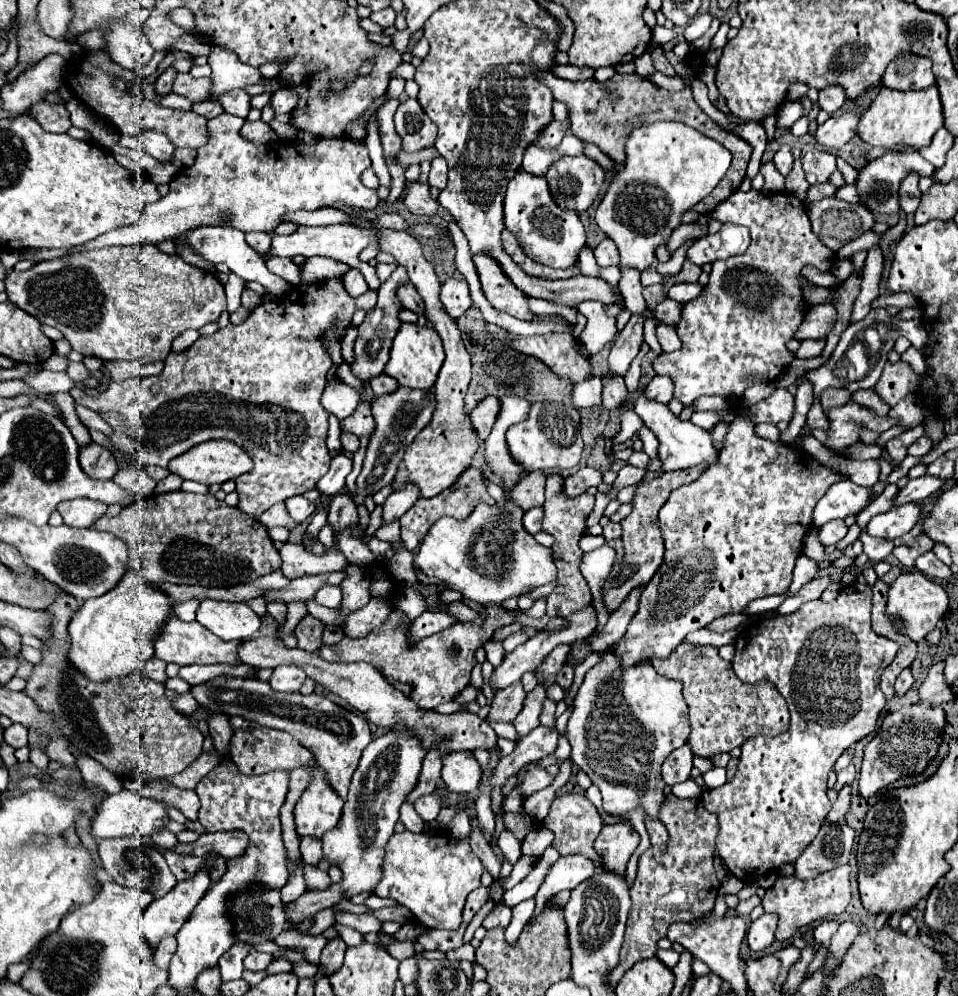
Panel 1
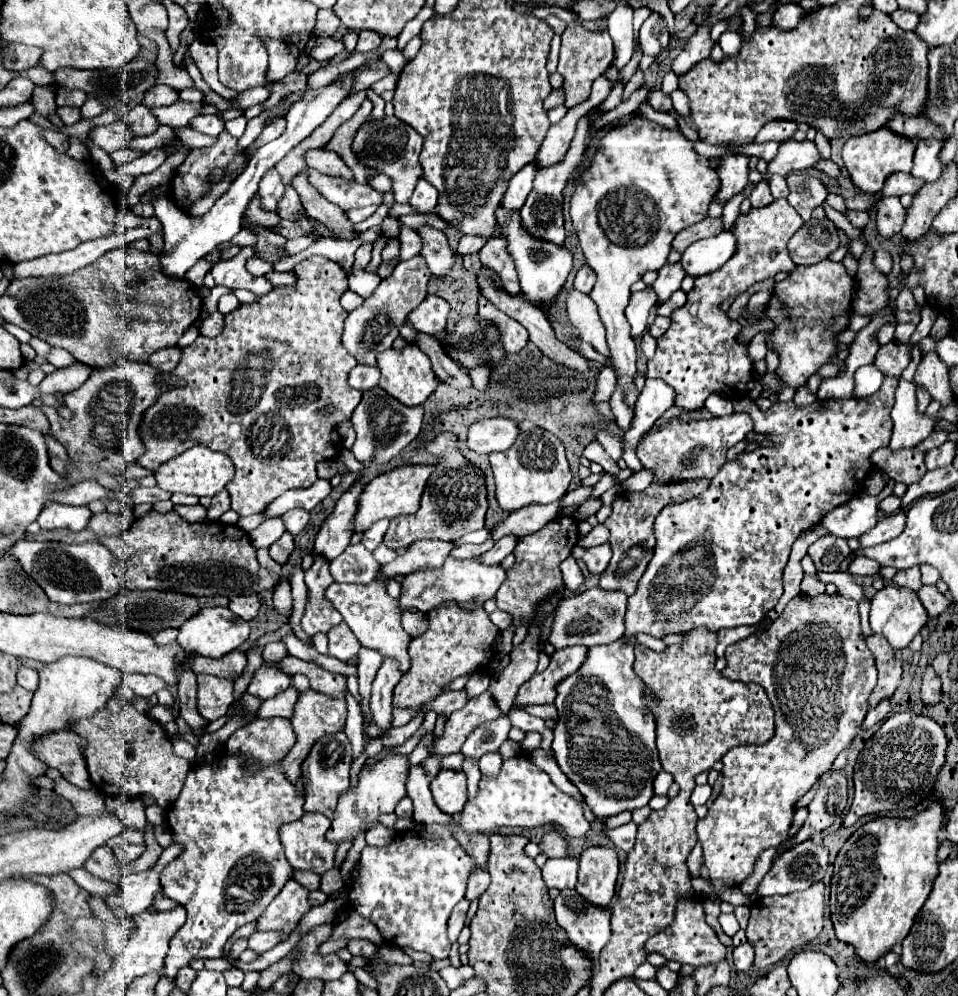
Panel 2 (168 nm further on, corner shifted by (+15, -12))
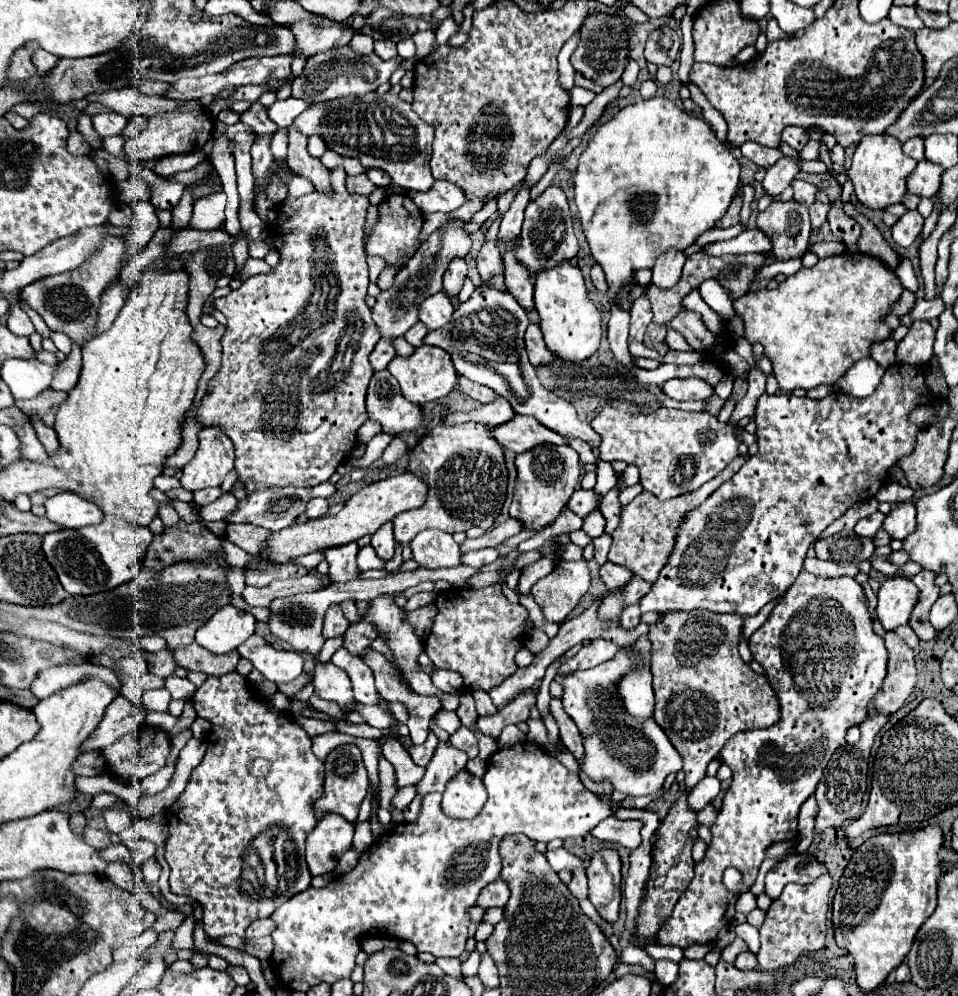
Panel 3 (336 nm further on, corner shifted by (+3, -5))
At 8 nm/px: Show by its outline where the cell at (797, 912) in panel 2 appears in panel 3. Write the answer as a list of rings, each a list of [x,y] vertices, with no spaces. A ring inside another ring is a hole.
[[[825,873],[809,885],[785,885],[781,897],[777,897],[769,911],[765,913],[765,921],[759,927],[761,933],[761,949],[757,953],[757,961],[761,971],[775,971],[779,967],[795,963],[795,959],[803,953],[817,951],[825,945],[827,931],[827,911],[829,911],[829,891],[831,891],[831,875]]]

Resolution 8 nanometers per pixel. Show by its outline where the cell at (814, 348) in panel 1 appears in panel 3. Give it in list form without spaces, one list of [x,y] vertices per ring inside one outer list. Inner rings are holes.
[[[843,253],[827,259],[819,259],[815,267],[801,267],[795,275],[779,283],[777,289],[749,291],[735,301],[735,311],[745,321],[745,337],[751,343],[761,343],[765,355],[773,363],[773,373],[783,391],[797,387],[811,389],[821,383],[833,385],[851,365],[869,357],[869,345],[883,341],[891,335],[891,329],[881,323],[889,313],[889,305],[895,303],[903,287],[899,277],[889,271],[879,259],[865,253]]]

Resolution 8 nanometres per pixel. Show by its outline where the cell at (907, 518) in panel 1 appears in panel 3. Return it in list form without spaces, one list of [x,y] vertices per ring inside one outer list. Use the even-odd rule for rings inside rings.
[[[911,501],[895,505],[885,517],[883,529],[891,539],[905,539],[915,529],[915,505]]]

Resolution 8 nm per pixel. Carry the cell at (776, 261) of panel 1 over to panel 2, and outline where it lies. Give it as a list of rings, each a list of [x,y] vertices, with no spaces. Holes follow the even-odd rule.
[[[775,200],[769,206],[751,208],[751,212],[747,216],[737,218],[735,232],[733,232],[737,236],[735,256],[727,264],[723,264],[719,270],[695,280],[693,290],[687,294],[687,304],[673,312],[671,328],[661,338],[657,338],[657,352],[653,358],[647,360],[647,378],[661,378],[669,386],[673,386],[673,390],[677,392],[675,406],[685,408],[685,410],[701,410],[703,402],[711,394],[725,394],[725,396],[733,398],[735,394],[745,392],[743,382],[751,380],[753,362],[747,356],[747,346],[737,340],[739,332],[741,332],[741,324],[729,320],[729,316],[725,312],[721,312],[717,306],[719,306],[719,302],[723,302],[729,296],[733,296],[733,298],[739,296],[741,292],[745,292],[749,286],[753,286],[755,282],[759,282],[763,278],[771,278],[777,272],[791,272],[795,268],[795,264],[789,256],[787,242],[801,228],[801,224],[803,224],[801,216],[797,216],[797,212],[793,212],[793,208],[789,206],[787,200]]]

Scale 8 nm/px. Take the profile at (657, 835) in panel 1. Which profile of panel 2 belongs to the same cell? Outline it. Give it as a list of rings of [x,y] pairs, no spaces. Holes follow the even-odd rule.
[[[635,822],[605,830],[605,836],[613,842],[613,846],[623,850],[623,852],[629,852],[635,846],[635,834],[637,834],[637,824]]]

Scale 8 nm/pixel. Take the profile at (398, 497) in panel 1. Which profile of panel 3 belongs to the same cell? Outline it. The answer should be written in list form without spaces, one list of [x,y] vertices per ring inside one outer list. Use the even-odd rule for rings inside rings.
[[[387,521],[371,539],[371,545],[375,547],[377,555],[383,559],[391,559],[395,553],[395,539],[393,539],[393,523]]]

